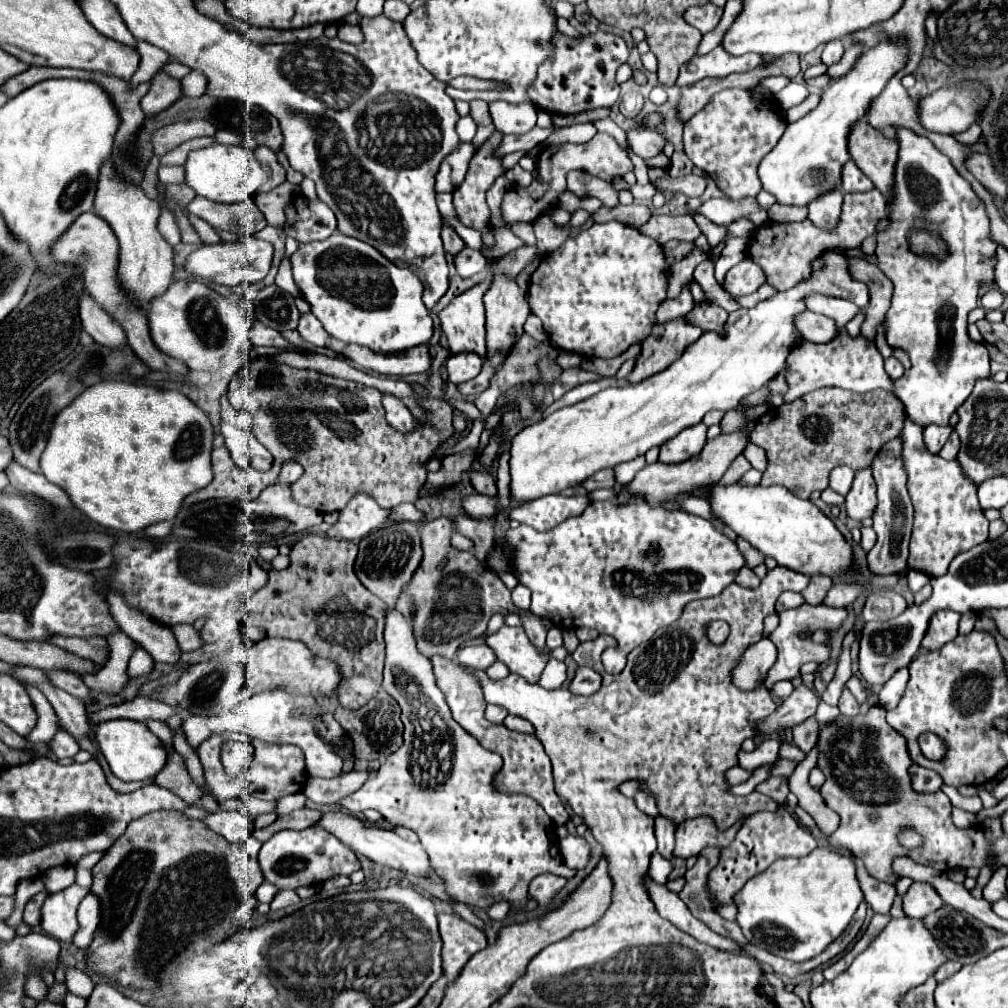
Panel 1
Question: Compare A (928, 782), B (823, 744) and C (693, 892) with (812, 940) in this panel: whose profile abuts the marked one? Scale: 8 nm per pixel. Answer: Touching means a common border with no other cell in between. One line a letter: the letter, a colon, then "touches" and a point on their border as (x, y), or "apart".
A: apart
B: touches (842, 850)
C: touches (742, 932)

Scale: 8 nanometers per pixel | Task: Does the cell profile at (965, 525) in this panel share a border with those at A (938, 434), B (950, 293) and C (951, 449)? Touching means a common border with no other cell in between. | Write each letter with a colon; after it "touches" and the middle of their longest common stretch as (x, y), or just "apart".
A: touches (924, 443)
B: touches (913, 420)
C: touches (946, 459)

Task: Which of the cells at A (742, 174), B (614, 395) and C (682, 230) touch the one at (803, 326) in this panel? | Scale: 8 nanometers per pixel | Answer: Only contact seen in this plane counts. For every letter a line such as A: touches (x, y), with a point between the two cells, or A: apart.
A: apart
B: touches (794, 320)
C: apart

